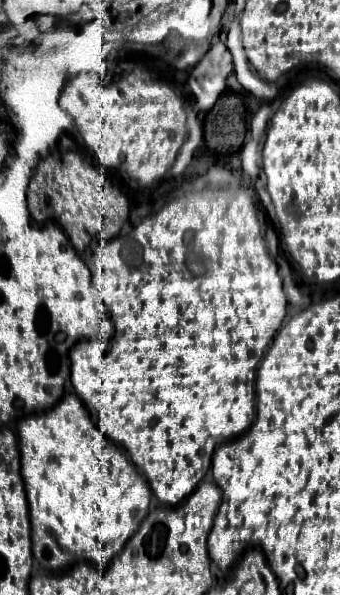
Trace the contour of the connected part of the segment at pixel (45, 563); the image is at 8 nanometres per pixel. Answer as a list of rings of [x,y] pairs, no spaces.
[[[65,393],[61,403],[45,415],[29,415],[17,425],[19,449],[21,449],[21,475],[27,489],[29,517],[31,517],[31,541],[33,555],[43,569],[59,571],[65,567],[65,559],[91,559],[111,563],[111,559],[123,549],[127,539],[137,531],[141,519],[147,515],[151,489],[137,467],[129,461],[127,453],[113,441],[109,441],[93,423],[89,411],[77,399],[75,393]]]

